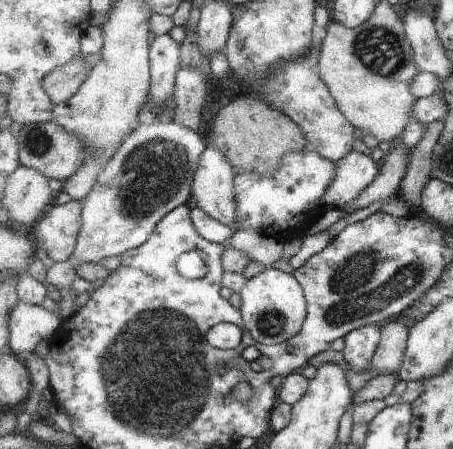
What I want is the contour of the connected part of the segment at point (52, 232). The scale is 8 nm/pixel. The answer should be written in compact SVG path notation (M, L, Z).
M83 200L51 206L33 225L36 247L42 244L55 263L65 262L73 254L82 227Z

